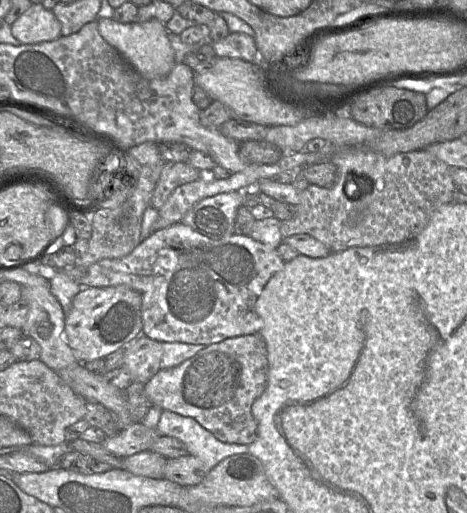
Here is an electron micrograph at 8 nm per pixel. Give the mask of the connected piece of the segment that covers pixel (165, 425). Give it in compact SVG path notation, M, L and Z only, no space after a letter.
M170 410L162 411L157 430L160 436L181 440L188 453L200 459L209 471L223 459L248 451L249 445L222 442L196 419Z

